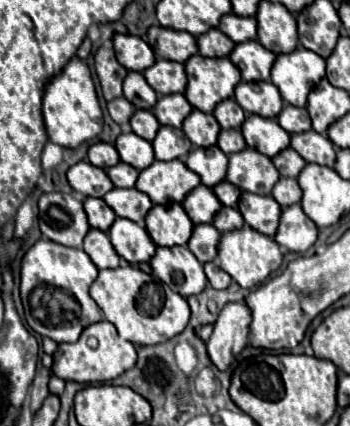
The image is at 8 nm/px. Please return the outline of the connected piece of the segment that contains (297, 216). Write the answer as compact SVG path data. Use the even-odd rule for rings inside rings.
M291 204L283 208L277 232L273 234L275 242L291 252L305 252L317 240L315 222L301 210L299 204Z

